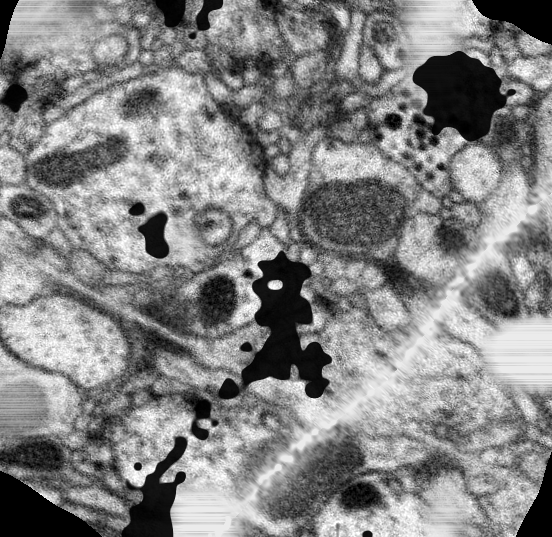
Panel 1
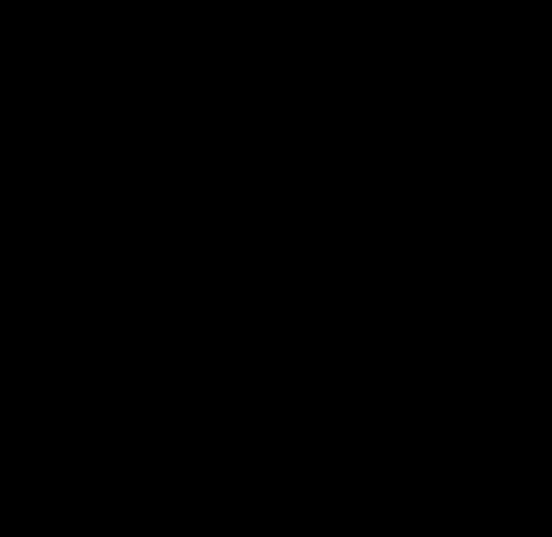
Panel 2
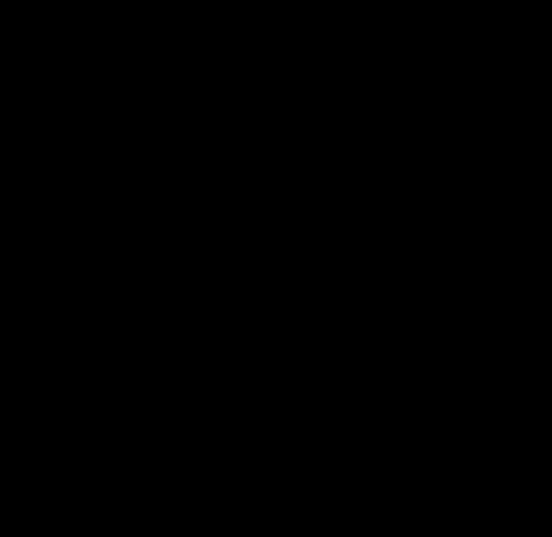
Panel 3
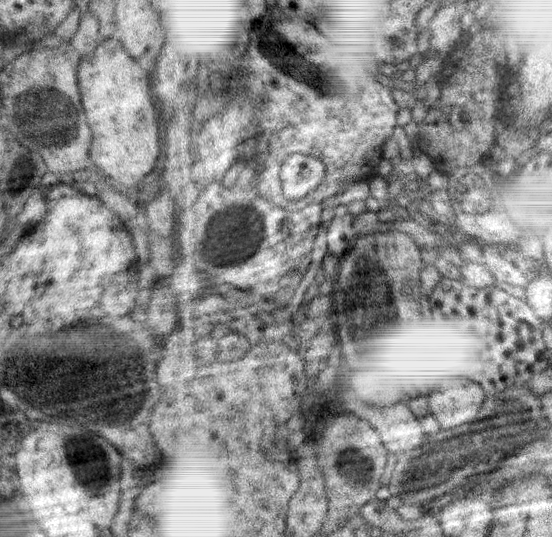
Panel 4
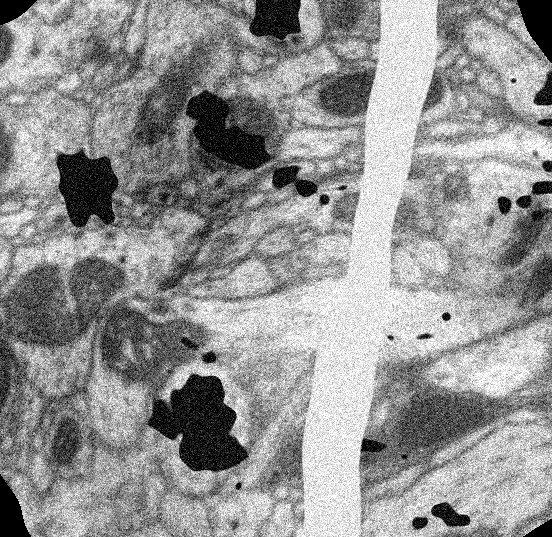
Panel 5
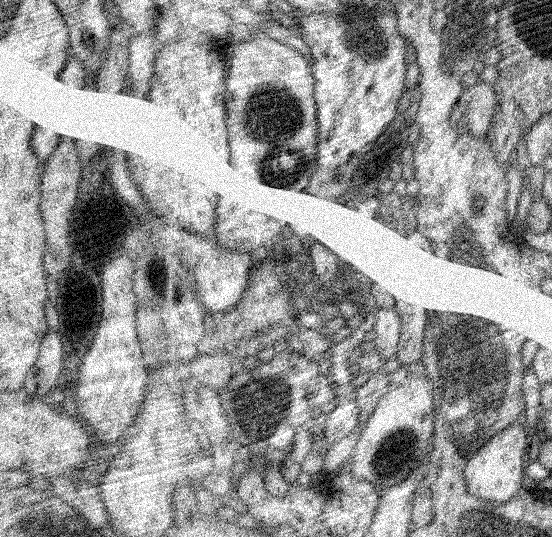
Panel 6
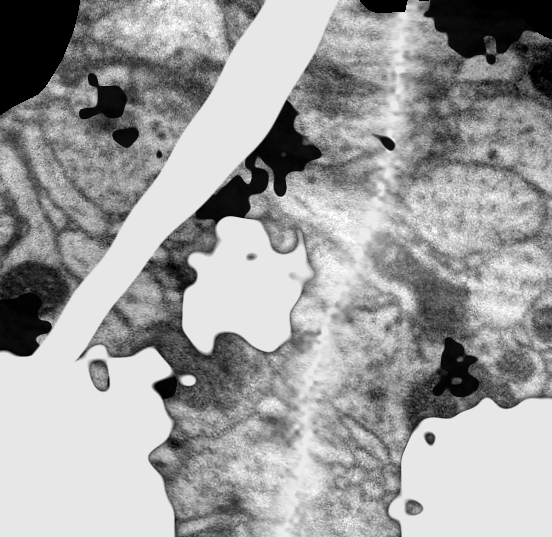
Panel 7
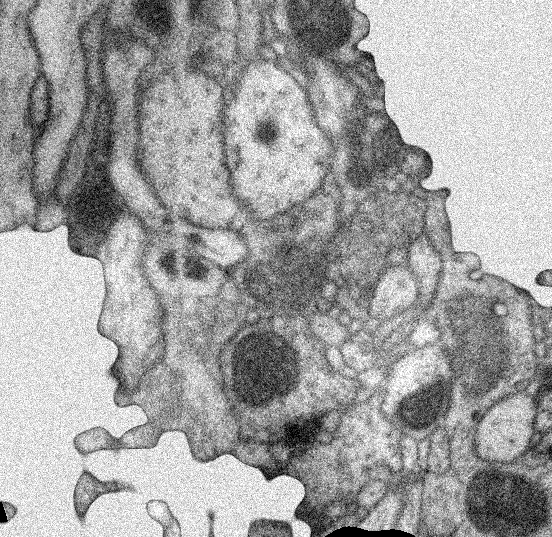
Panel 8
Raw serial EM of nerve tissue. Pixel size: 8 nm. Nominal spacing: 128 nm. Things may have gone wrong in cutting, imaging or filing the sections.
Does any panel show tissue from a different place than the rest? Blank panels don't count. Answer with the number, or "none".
none

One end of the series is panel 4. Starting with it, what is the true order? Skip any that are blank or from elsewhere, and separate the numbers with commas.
4, 1, 7, 5, 6, 8

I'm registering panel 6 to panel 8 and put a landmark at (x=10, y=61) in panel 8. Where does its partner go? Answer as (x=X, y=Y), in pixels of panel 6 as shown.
(x=46, y=32)

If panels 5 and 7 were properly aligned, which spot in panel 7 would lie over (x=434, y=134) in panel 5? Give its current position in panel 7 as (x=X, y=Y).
(x=68, y=245)

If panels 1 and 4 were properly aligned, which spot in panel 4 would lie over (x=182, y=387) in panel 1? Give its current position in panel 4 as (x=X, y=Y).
(x=145, y=252)

